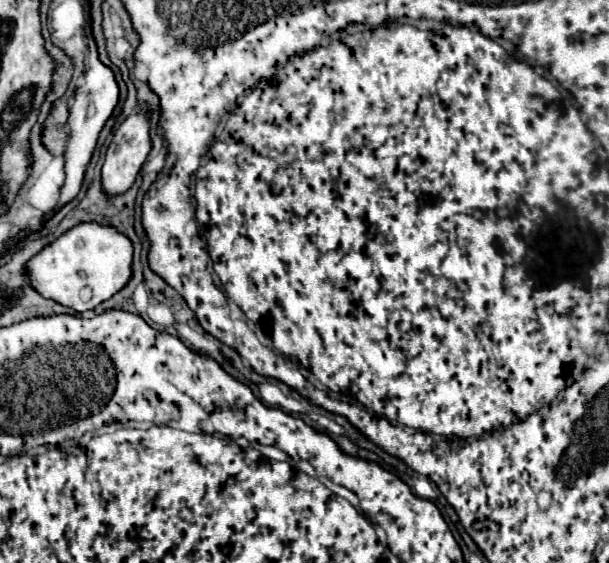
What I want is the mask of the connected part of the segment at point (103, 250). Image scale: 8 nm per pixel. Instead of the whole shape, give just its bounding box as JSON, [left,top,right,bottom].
[28,223,134,313]

